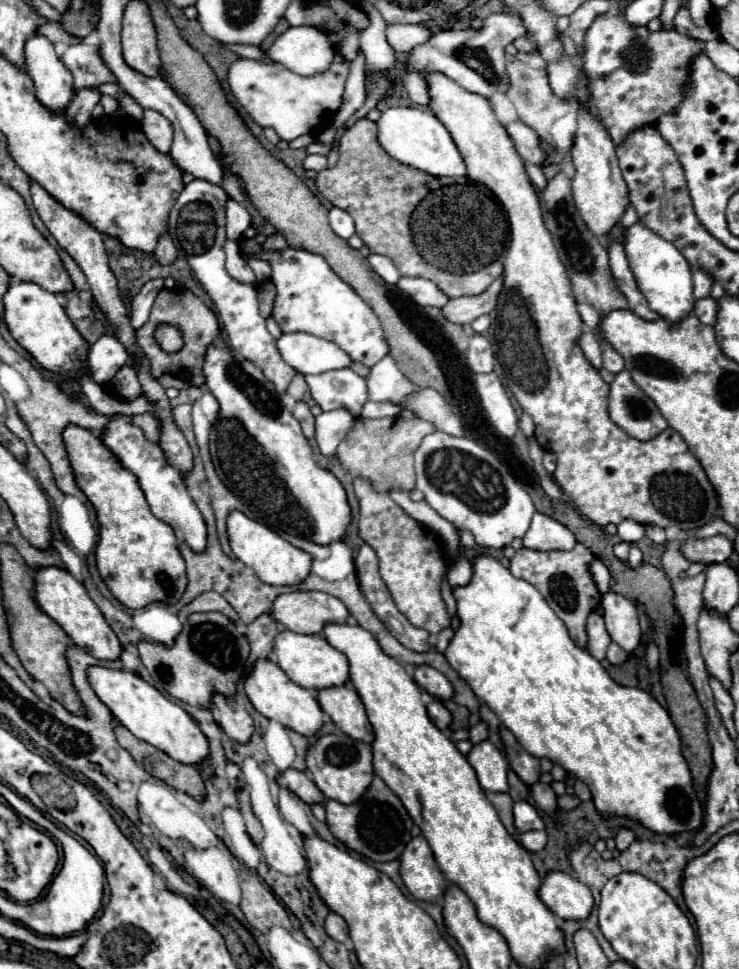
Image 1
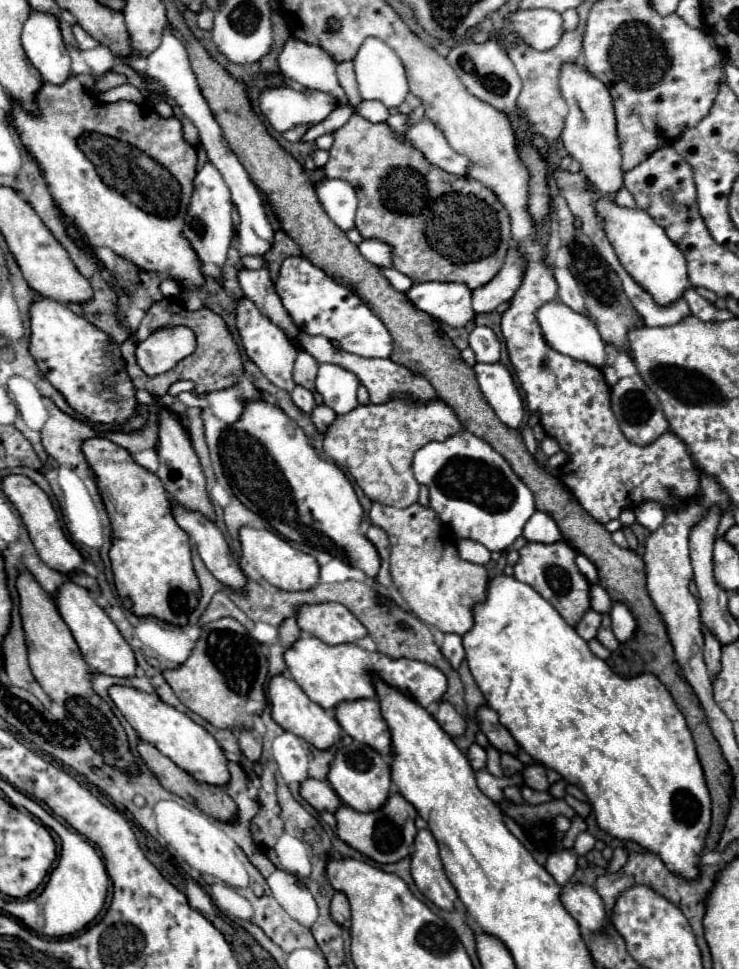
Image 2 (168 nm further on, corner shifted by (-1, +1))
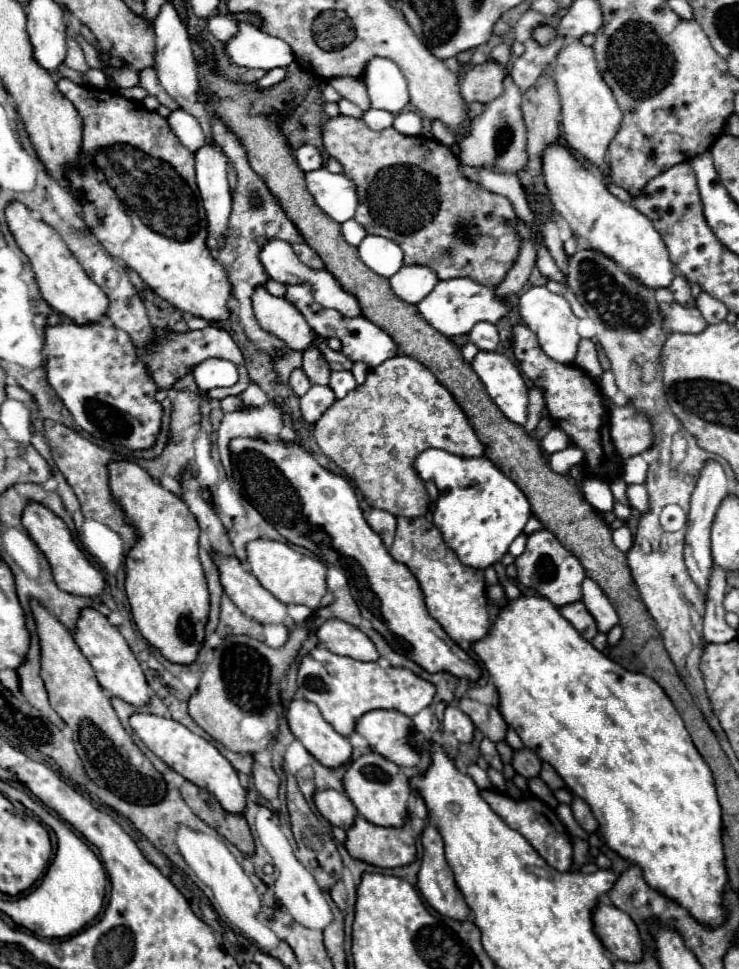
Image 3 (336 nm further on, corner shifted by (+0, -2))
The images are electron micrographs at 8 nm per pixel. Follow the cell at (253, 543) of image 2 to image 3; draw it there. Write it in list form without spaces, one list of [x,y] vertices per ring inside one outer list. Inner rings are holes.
[[[251,540],[247,544],[247,570],[261,582],[263,588],[267,588],[277,600],[285,604],[307,604],[317,608],[327,592],[327,566],[321,560],[299,554],[291,546],[277,540]]]

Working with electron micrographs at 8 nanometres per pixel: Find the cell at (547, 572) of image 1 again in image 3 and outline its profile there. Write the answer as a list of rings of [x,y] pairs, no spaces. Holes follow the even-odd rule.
[[[549,530],[529,534],[527,548],[521,556],[515,558],[515,566],[517,566],[517,582],[525,588],[531,588],[539,596],[547,598],[551,604],[561,608],[581,600],[581,582],[585,580],[585,570],[581,562],[565,546],[561,546],[561,542]]]

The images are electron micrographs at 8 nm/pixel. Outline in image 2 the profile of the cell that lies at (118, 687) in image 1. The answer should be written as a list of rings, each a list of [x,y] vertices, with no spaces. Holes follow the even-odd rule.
[[[114,685],[110,689],[110,697],[116,703],[116,707],[120,709],[120,713],[126,717],[126,721],[136,729],[136,733],[142,741],[154,745],[162,755],[170,757],[180,769],[190,773],[196,781],[216,785],[216,787],[224,787],[224,783],[228,783],[230,771],[228,771],[228,759],[226,759],[222,747],[204,727],[194,723],[188,715],[166,705],[162,699],[142,693],[138,689]]]

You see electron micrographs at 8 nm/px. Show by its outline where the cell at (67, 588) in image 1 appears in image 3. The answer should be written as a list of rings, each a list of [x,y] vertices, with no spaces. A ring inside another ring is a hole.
[[[83,608],[77,618],[77,628],[73,632],[73,640],[79,646],[79,650],[83,652],[83,656],[89,660],[89,664],[93,666],[99,684],[109,692],[109,696],[123,698],[125,702],[129,702],[133,706],[143,706],[149,702],[151,692],[149,692],[149,686],[145,682],[143,670],[141,670],[135,654],[127,646],[121,632],[113,624],[109,624],[109,620],[101,612],[97,612],[95,608]]]

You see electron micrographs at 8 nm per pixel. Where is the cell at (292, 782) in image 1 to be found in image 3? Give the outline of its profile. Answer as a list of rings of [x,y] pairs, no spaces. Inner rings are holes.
[[[317,790],[313,794],[313,802],[325,820],[343,830],[347,830],[357,816],[353,802],[337,790]]]

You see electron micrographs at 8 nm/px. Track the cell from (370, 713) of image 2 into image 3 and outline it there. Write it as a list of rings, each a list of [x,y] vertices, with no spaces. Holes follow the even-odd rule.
[[[371,710],[355,724],[355,732],[369,742],[373,752],[385,756],[397,766],[419,764],[419,754],[409,746],[411,730],[411,718],[397,710]]]

